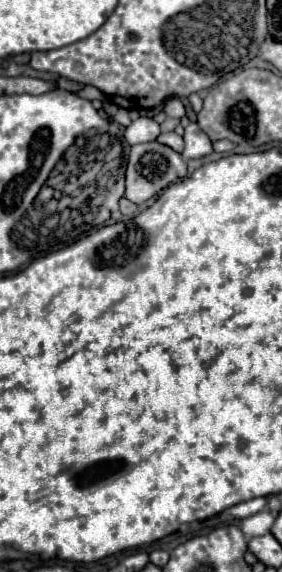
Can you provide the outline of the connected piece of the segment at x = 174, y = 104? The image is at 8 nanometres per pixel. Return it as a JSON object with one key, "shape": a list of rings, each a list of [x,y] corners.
{"shape":[[[169,97],[165,103],[163,103],[163,111],[169,115],[169,117],[177,117],[181,119],[185,115],[185,107],[183,103],[177,99],[177,97]]]}

